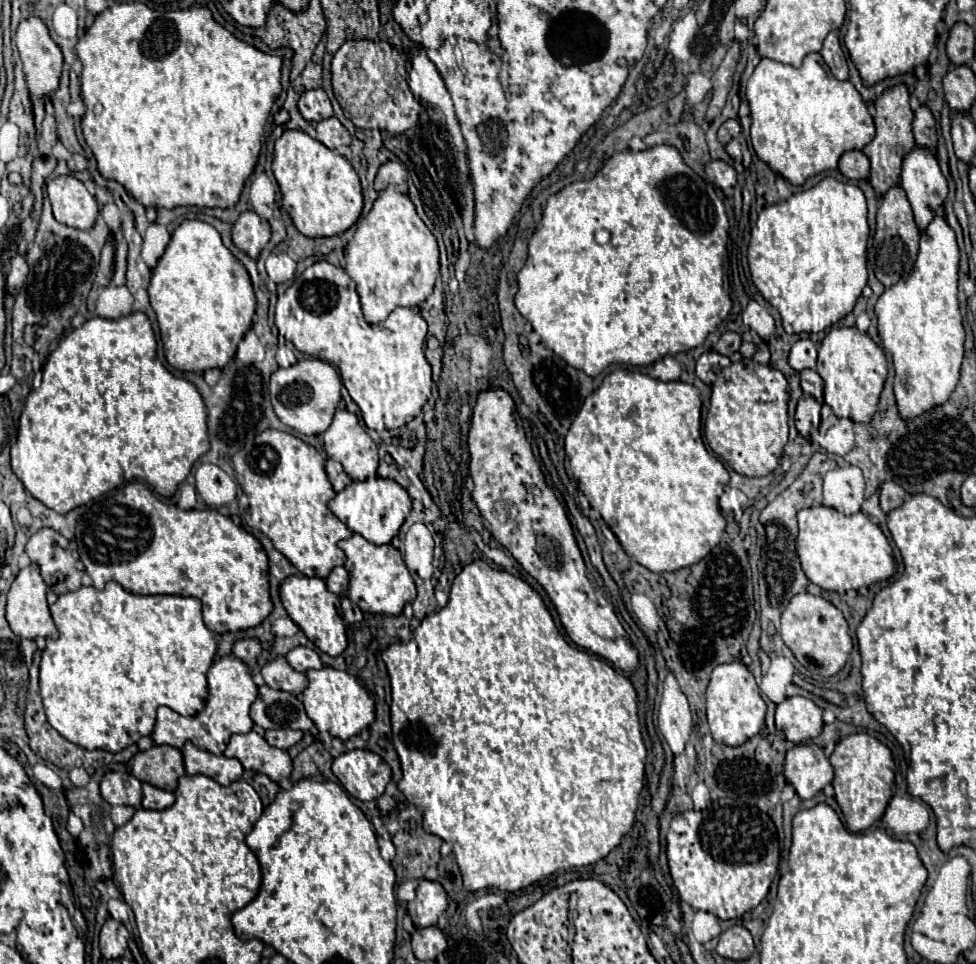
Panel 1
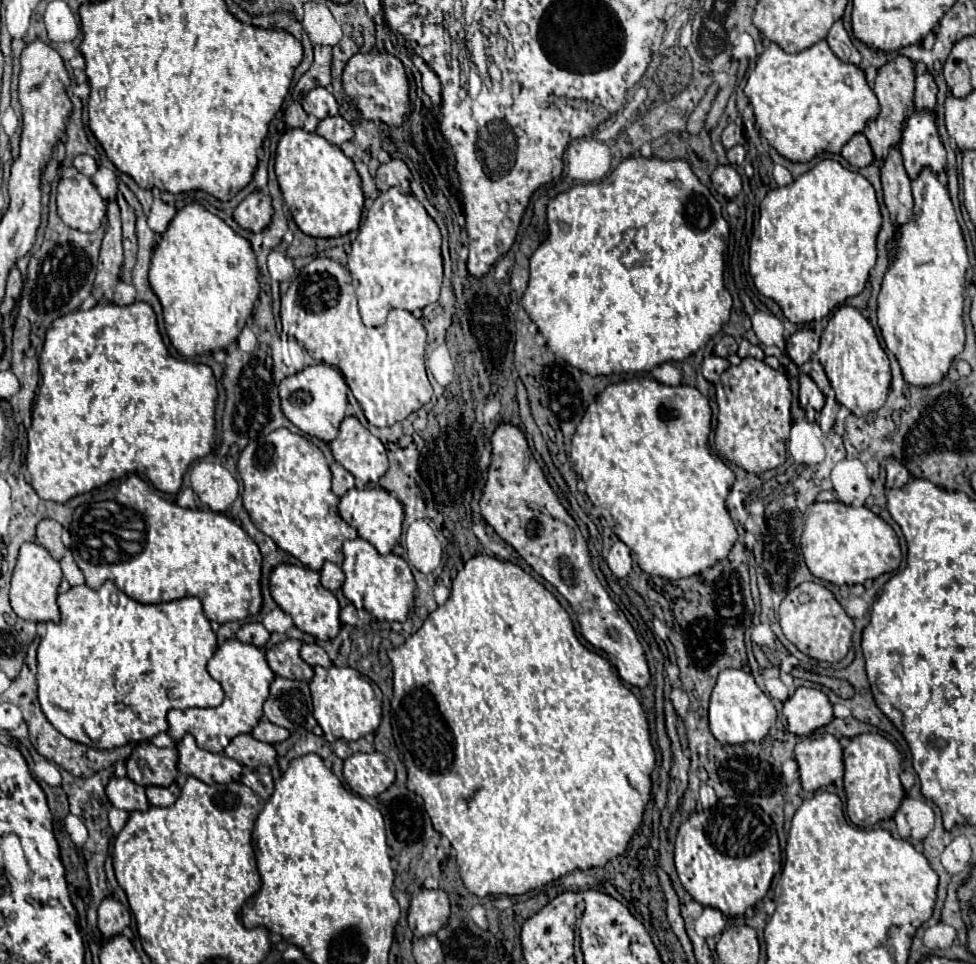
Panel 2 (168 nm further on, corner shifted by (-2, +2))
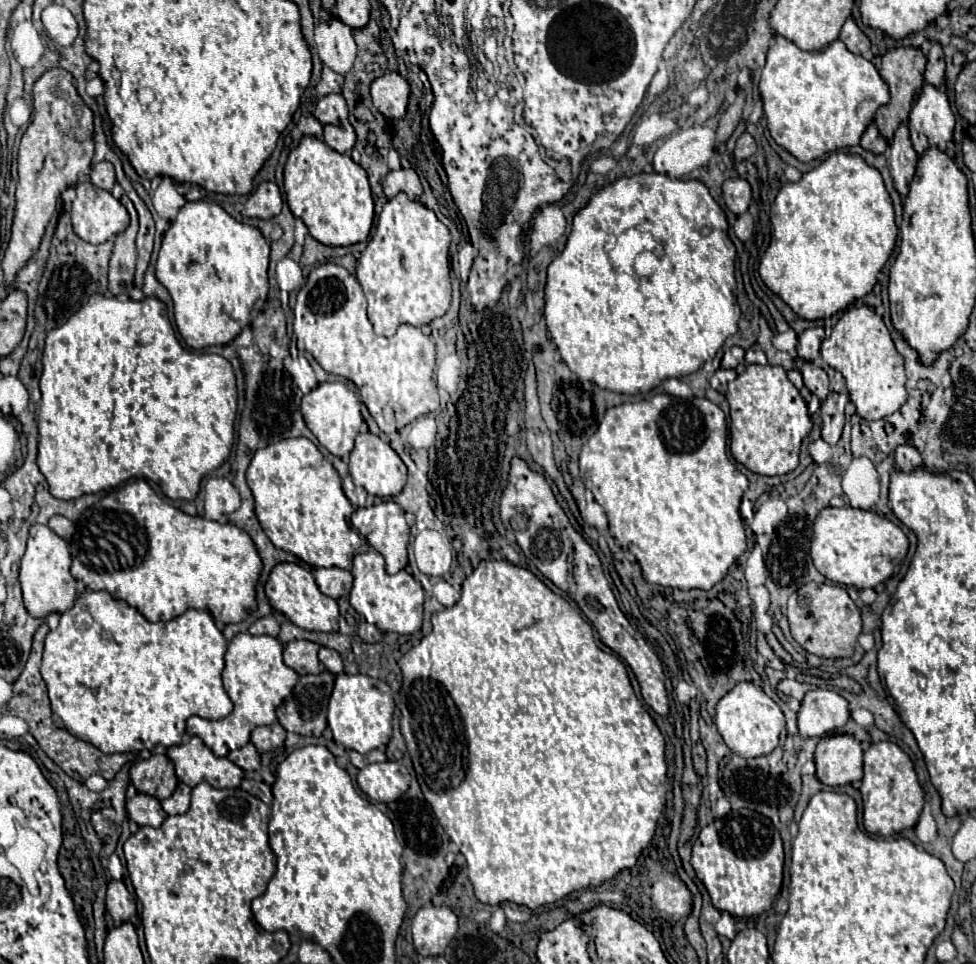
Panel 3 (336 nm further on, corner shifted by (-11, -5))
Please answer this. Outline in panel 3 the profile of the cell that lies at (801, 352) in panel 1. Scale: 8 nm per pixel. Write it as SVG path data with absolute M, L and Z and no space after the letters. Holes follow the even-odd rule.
M821 326L815 328L807 328L801 336L799 336L799 344L797 344L797 354L803 360L817 360L819 356L819 346L825 338L825 330Z

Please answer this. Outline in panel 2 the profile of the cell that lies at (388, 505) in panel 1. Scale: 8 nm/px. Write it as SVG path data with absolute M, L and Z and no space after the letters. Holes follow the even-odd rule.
M354 487L340 497L338 513L348 525L356 527L358 535L370 541L378 549L380 555L388 555L394 549L394 545L400 541L404 509L402 509L402 503L386 489L356 489Z

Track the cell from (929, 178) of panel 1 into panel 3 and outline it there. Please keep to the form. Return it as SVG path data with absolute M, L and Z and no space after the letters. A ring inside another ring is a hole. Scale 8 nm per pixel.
M923 84L909 114L909 130L915 152L923 154L929 146L947 150L947 142L953 136L953 126L955 116L951 112L947 92L939 86Z

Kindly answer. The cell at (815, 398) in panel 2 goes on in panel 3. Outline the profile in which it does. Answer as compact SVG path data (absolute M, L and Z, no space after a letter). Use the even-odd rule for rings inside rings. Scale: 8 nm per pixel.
M803 362L801 364L801 374L803 374L805 386L815 396L819 396L821 400L825 400L825 396L829 394L829 378L827 378L827 372L823 368L819 368L815 362Z

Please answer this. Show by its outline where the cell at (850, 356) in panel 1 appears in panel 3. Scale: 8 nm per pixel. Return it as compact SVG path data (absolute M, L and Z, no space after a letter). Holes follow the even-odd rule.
M859 304L843 312L833 326L833 334L821 344L823 360L839 370L847 382L849 398L857 406L857 414L865 420L881 420L897 412L907 402L905 366L903 356L897 352L883 318L869 306Z

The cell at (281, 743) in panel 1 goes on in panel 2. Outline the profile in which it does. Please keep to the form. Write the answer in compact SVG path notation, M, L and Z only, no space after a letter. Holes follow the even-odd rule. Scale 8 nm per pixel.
M262 717L262 719L260 719L260 723L254 727L252 735L254 735L258 741L264 741L264 743L274 745L274 743L286 741L286 739L290 737L290 731L288 731L288 729L284 729L284 727L278 727L278 725L274 725L274 723L266 721L266 717Z

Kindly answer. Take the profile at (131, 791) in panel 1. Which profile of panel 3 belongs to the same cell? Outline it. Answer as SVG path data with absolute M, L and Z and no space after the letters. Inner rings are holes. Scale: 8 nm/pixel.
M137 794L127 802L129 818L139 826L153 826L159 828L167 814L161 808L161 802L147 794Z

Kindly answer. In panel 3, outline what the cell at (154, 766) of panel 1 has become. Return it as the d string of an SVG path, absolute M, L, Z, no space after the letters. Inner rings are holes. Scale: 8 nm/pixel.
M155 754L147 760L133 764L129 776L139 794L147 794L157 800L169 798L179 782L175 776L175 768L165 754Z

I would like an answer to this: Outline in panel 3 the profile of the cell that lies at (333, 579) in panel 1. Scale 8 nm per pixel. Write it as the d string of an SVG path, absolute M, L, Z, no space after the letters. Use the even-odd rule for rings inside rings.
M315 568L313 570L315 582L319 586L319 590L323 594L327 594L329 598L341 598L341 596L349 596L351 592L351 584L353 584L353 576L349 570L341 570L341 568Z

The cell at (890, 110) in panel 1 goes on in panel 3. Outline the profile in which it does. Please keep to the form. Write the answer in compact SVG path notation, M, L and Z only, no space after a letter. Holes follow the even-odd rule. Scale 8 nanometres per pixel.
M899 46L899 48L891 48L887 50L883 56L881 56L881 76L885 78L885 82L889 84L889 90L891 90L891 100L889 104L881 106L877 112L875 112L875 124L879 126L879 132L883 134L883 138L891 140L897 126L907 120L909 112L911 112L911 106L913 106L913 100L917 98L921 86L923 86L923 74L925 74L925 62L927 58L923 56L923 52L919 48L913 48L913 46Z

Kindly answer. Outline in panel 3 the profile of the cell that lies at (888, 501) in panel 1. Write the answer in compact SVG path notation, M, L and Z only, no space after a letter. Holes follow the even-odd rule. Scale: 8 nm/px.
M903 444L903 446L895 448L895 466L897 468L901 468L901 470L913 470L913 468L917 468L921 464L923 464L923 460L921 460L921 454L917 452L915 446Z

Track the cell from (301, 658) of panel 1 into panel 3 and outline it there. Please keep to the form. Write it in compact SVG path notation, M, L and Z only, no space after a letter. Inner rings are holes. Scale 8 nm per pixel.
M321 648L321 650L319 650L319 660L325 664L325 668L327 668L331 674L341 674L341 672L343 672L341 656L339 656L333 648Z

